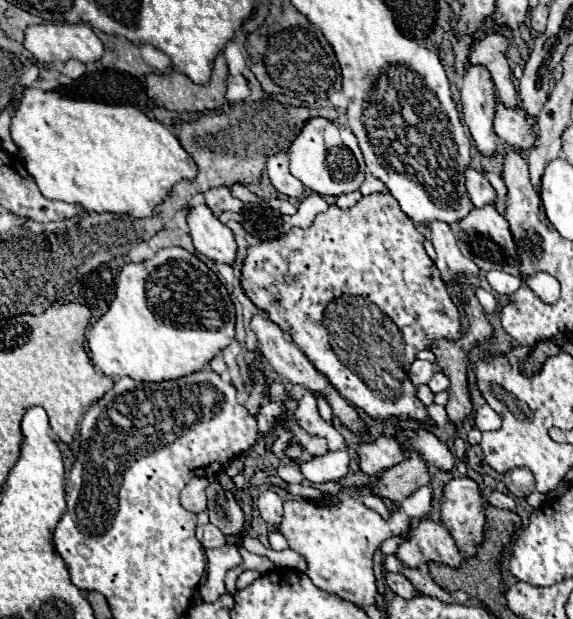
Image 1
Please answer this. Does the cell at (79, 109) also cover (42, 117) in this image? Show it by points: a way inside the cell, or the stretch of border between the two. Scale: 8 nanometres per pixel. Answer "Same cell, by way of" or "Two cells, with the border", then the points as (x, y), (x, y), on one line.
Same cell, by way of (59, 111)

